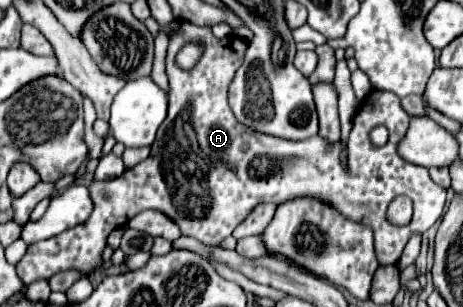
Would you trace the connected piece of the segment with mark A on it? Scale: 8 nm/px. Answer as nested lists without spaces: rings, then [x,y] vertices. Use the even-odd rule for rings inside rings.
[[[178,20],[178,30],[170,34],[166,54],[166,74],[170,80],[168,116],[158,128],[150,156],[114,180],[90,184],[94,212],[86,224],[78,224],[54,238],[28,246],[28,252],[16,264],[16,272],[24,284],[40,278],[48,280],[68,268],[84,272],[96,270],[106,246],[106,236],[150,208],[178,222],[184,236],[216,246],[228,238],[258,204],[272,202],[280,206],[282,202],[302,196],[316,198],[346,218],[372,228],[380,266],[396,264],[412,234],[424,234],[442,216],[446,188],[430,178],[428,168],[408,164],[396,152],[396,144],[402,134],[406,134],[410,120],[396,94],[372,90],[358,106],[352,118],[352,132],[346,140],[346,168],[340,162],[340,140],[326,142],[322,136],[316,136],[292,142],[254,132],[240,124],[228,106],[226,92],[232,74],[242,66],[246,46],[248,42],[242,38],[226,36],[218,40],[210,26]],[[190,40],[202,40],[206,48],[192,70],[180,70],[174,64],[174,56],[178,48]],[[376,126],[386,126],[390,132],[384,146],[374,146],[370,140],[370,130]],[[396,196],[408,196],[414,202],[414,216],[406,226],[394,226],[386,218],[388,204]]]

